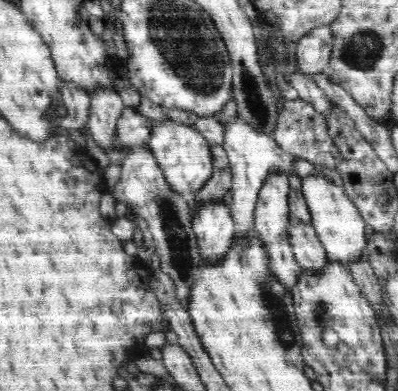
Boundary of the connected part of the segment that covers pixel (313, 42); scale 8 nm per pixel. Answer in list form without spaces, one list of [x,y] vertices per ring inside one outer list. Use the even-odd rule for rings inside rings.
[[[318,25],[297,41],[295,56],[302,75],[323,73],[329,65],[332,51],[332,32],[329,25]]]

